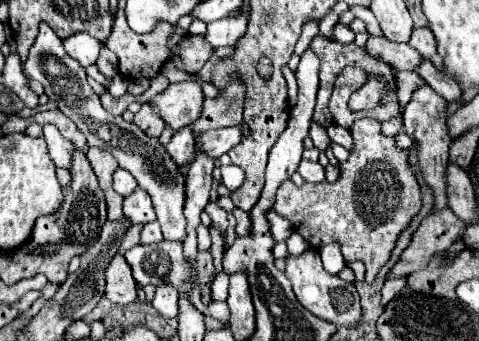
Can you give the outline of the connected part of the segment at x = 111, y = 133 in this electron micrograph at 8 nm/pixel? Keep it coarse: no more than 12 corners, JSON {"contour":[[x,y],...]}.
{"contour":[[40,22],[26,78],[150,194],[164,240],[186,238],[186,176],[158,138],[112,116]]}

